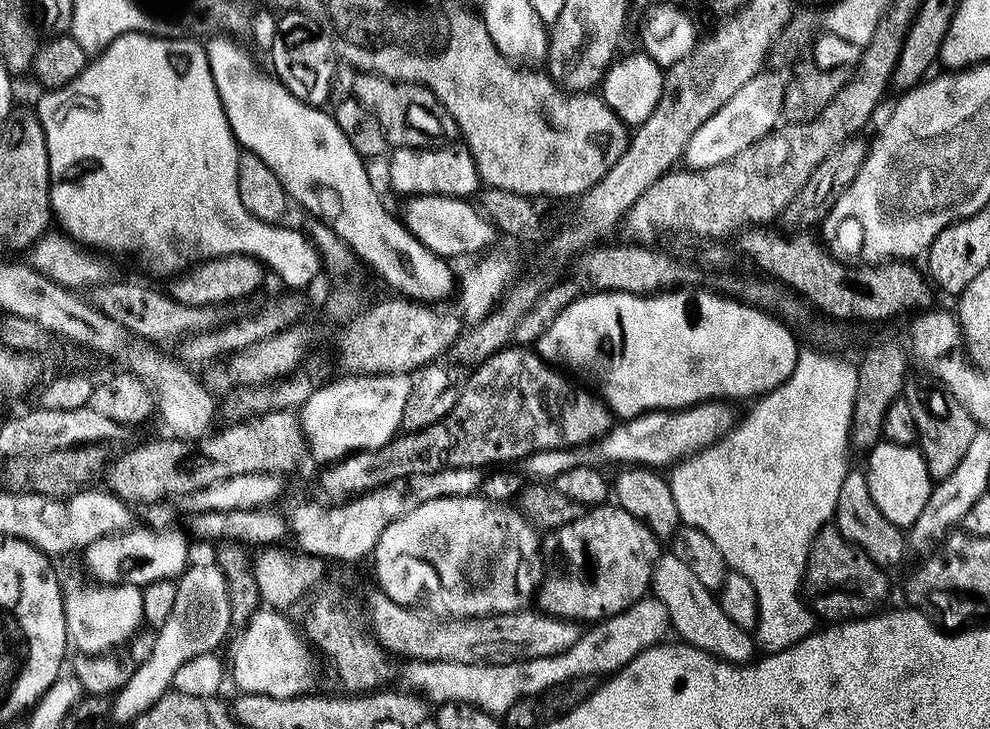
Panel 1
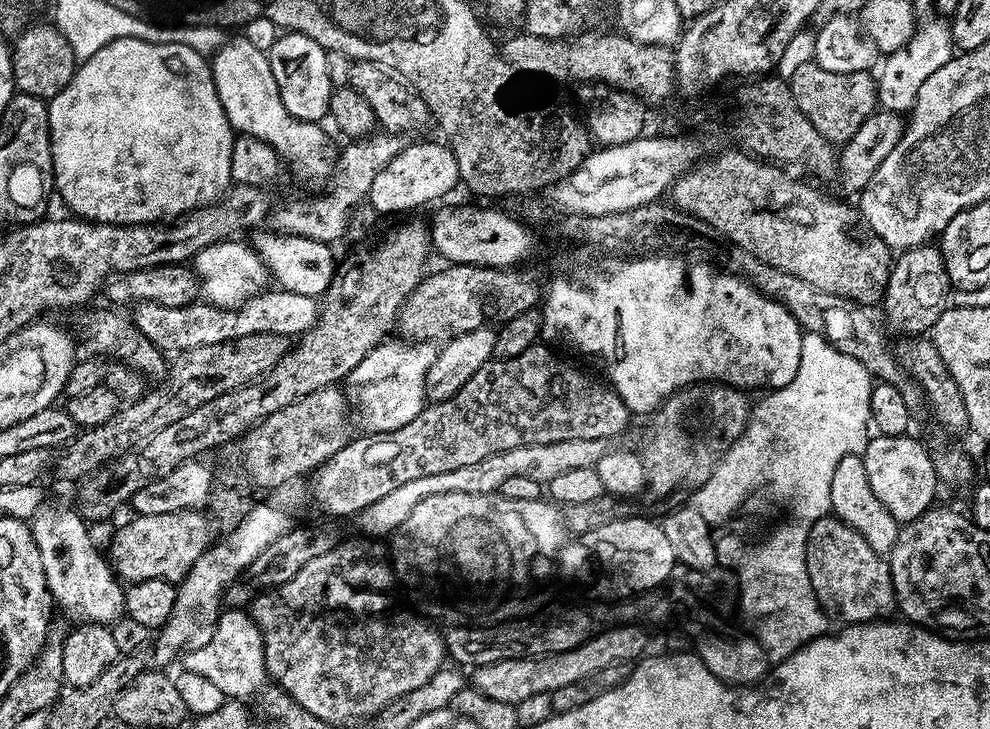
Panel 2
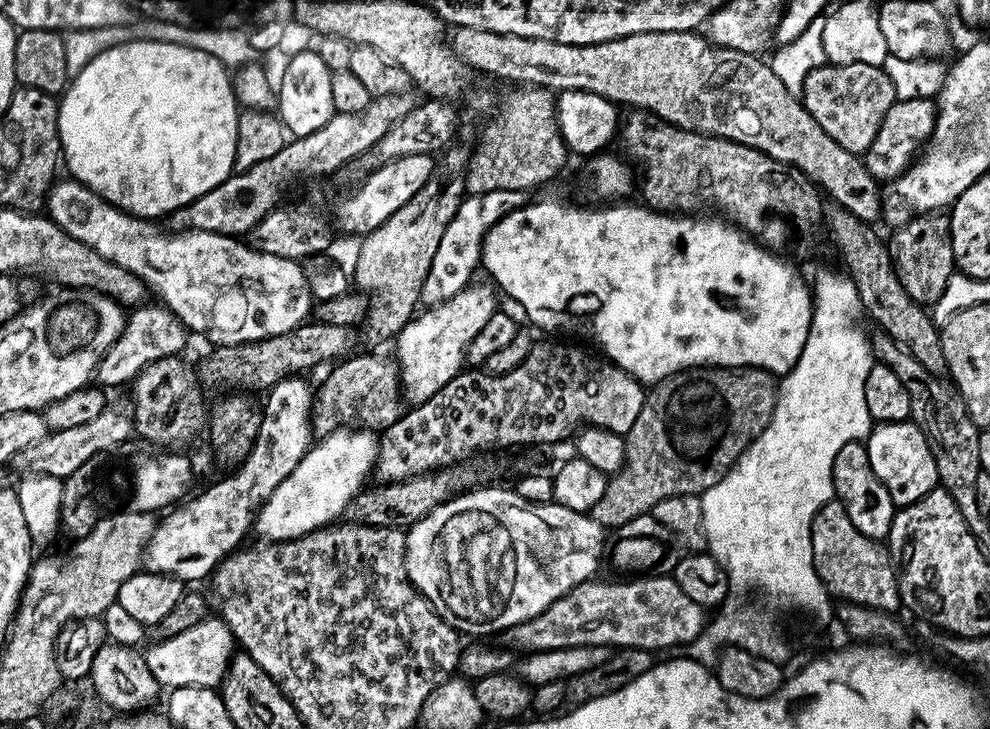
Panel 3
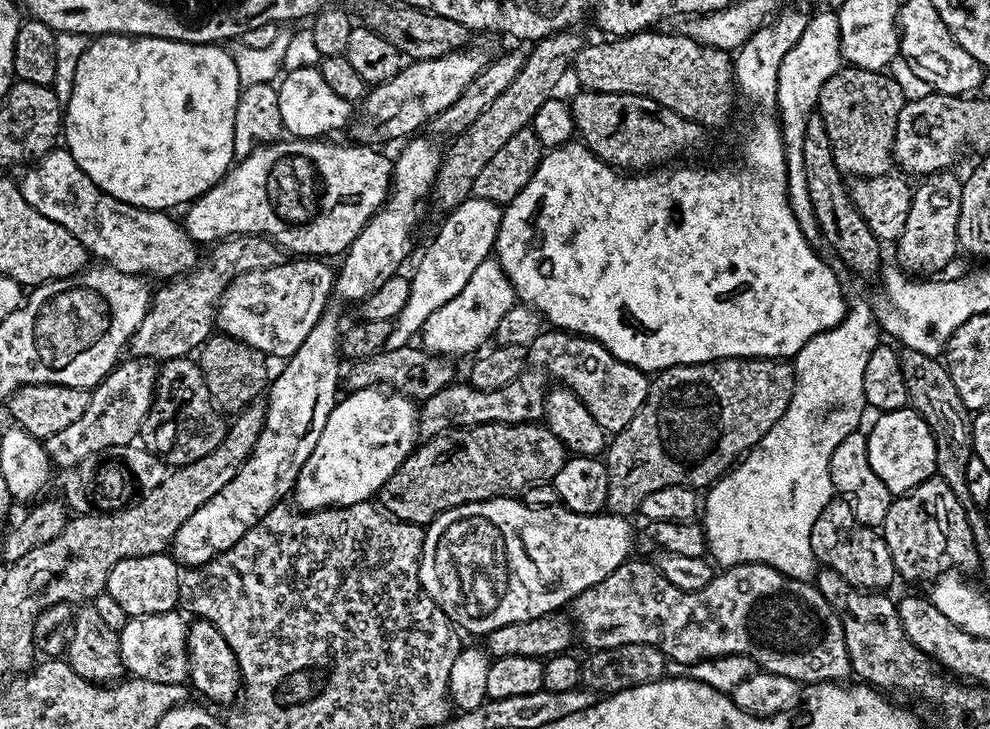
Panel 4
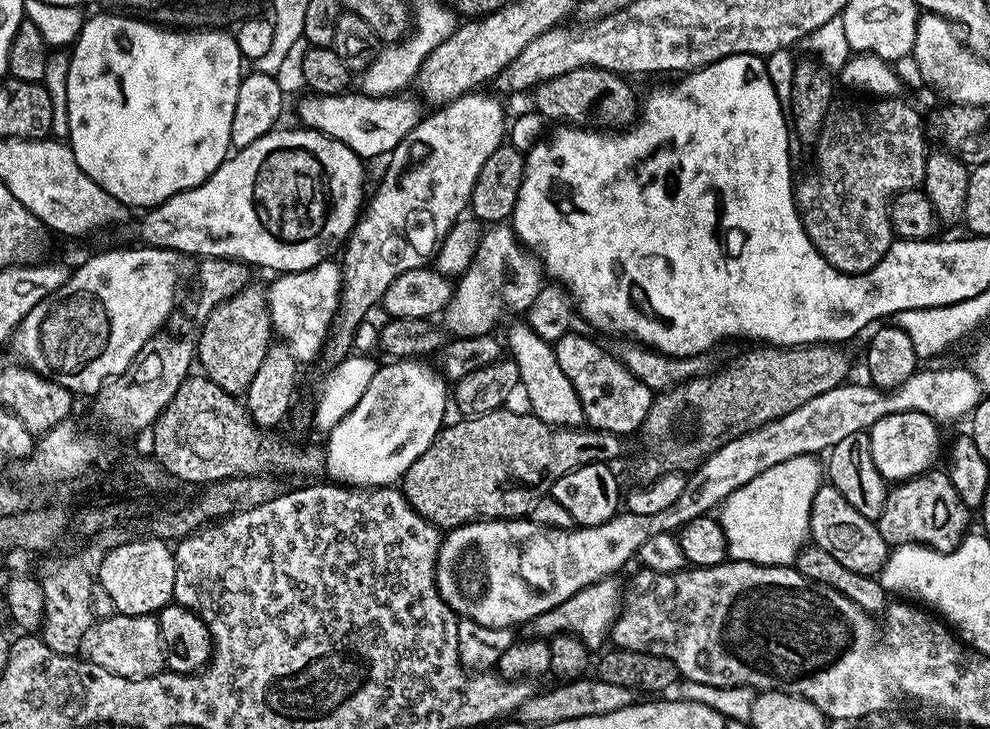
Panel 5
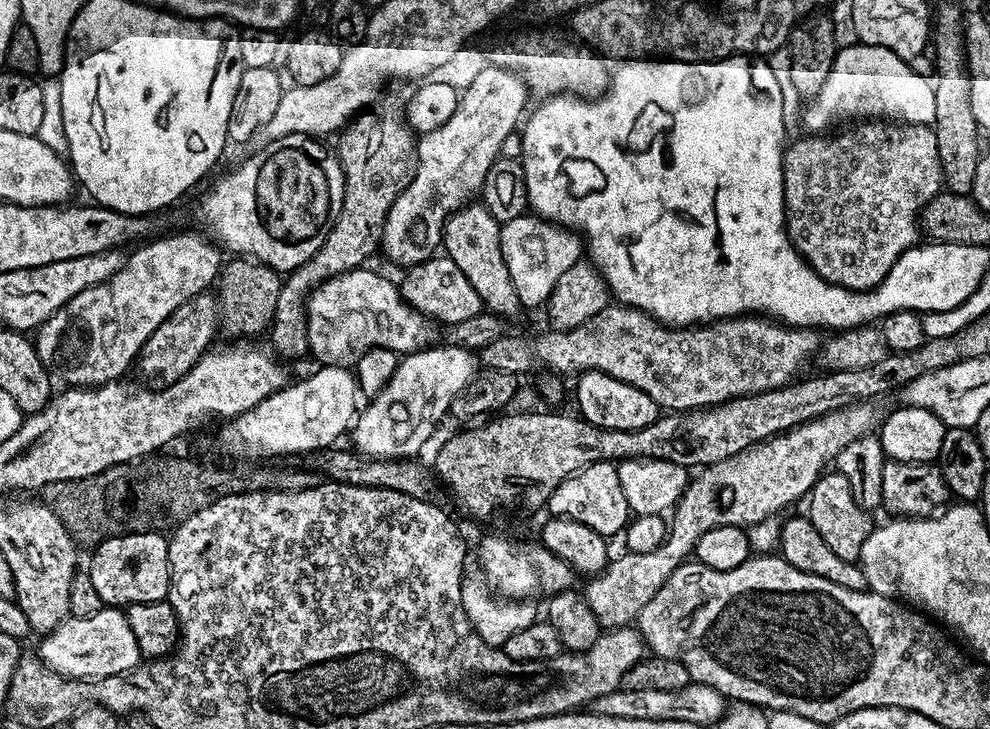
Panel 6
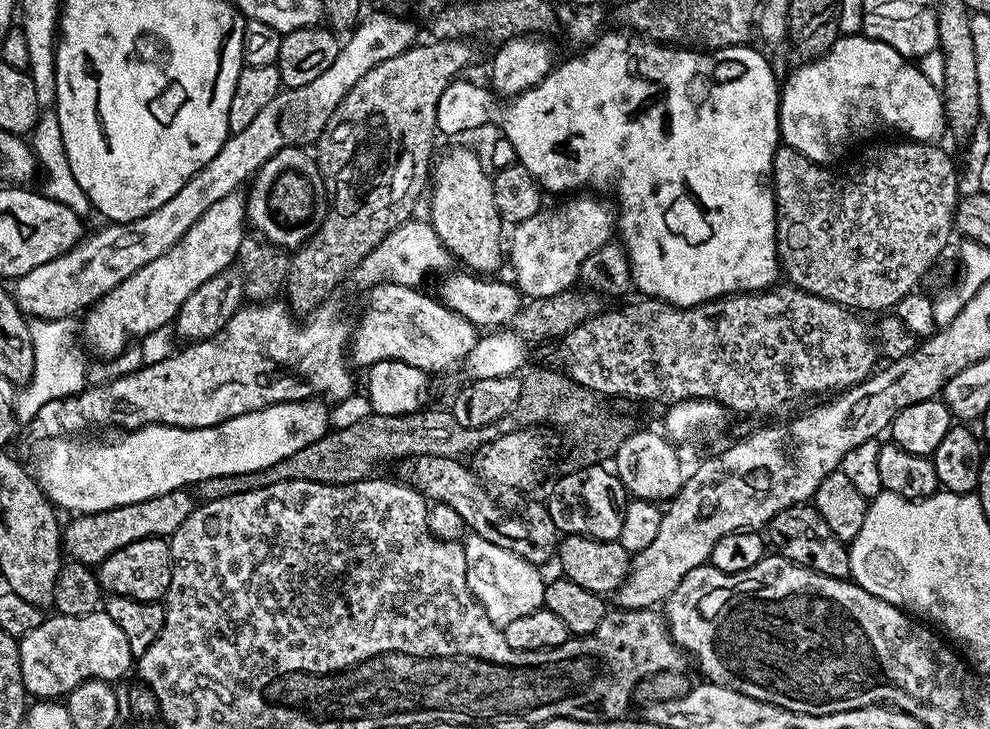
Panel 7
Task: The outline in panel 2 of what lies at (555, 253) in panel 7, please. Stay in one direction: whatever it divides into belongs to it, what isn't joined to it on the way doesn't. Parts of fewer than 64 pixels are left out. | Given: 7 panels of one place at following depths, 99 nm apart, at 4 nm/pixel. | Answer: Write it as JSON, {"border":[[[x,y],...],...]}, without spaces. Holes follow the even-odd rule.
{"border":[[[393,338],[385,339],[371,352],[370,358],[364,361],[354,373],[360,392],[368,396],[364,400],[364,412],[372,416],[368,424],[373,433],[393,432],[406,422],[414,422],[418,414],[426,406],[425,384],[427,374],[420,366],[420,356],[412,348],[403,348]]]}

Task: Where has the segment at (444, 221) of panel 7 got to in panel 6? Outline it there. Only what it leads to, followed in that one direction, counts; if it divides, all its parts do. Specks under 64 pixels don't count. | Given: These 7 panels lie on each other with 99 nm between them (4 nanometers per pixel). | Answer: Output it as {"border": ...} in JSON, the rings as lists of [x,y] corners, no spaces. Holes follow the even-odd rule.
{"border":[[[469,202],[453,212],[445,222],[442,248],[454,266],[458,266],[458,270],[470,278],[470,286],[478,290],[481,305],[495,316],[507,318],[522,312],[522,305],[514,290],[510,270],[506,270],[506,258],[502,258],[500,225],[500,221],[493,218],[483,203]]]}

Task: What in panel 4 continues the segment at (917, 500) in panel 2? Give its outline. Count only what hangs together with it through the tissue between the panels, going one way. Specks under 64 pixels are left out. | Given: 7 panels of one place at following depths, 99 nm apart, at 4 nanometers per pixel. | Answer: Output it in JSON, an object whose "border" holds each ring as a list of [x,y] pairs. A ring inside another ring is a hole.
{"border":[[[909,406],[893,412],[881,412],[872,429],[867,429],[870,466],[893,494],[912,492],[922,482],[937,475],[935,466],[935,434],[916,409]]]}

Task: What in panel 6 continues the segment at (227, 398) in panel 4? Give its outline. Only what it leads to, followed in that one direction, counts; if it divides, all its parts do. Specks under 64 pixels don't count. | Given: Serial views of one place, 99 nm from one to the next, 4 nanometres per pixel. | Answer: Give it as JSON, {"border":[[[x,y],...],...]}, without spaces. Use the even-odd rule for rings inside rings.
{"border":[[[232,258],[221,267],[218,277],[219,327],[228,336],[256,338],[259,332],[267,333],[272,327],[274,310],[278,310],[278,294],[282,283],[281,273],[269,264],[251,258]]]}

